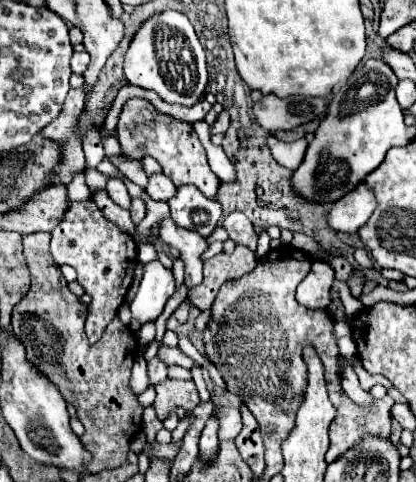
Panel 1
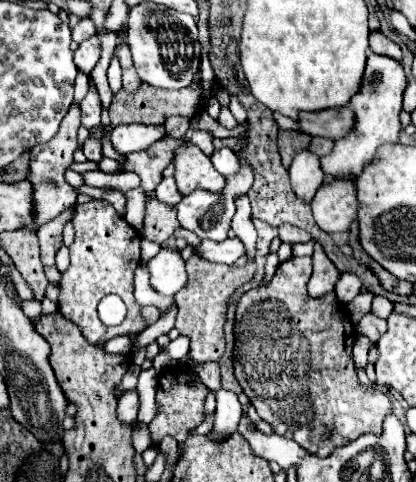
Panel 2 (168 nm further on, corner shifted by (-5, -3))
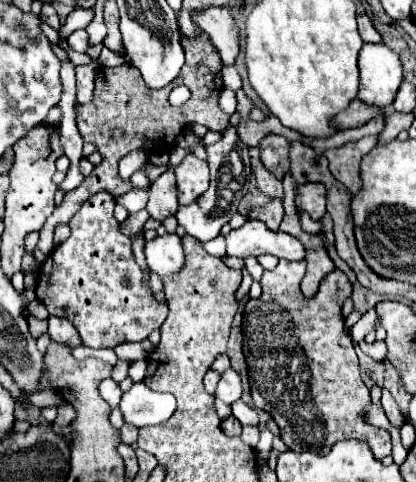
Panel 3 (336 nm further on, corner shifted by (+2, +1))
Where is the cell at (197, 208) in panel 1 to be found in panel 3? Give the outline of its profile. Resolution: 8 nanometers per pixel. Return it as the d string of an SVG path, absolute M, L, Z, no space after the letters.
M229 126L223 134L223 138L211 146L205 146L207 150L207 162L211 166L211 186L209 190L197 198L189 206L179 206L177 220L185 228L185 232L201 242L213 240L221 234L221 228L231 220L231 216L237 212L237 206L241 198L249 190L249 178L251 178L251 166L249 166L249 148L239 140L235 126Z

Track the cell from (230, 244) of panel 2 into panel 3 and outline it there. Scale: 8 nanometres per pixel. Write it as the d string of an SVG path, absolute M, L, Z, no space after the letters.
M247 220L241 228L231 230L227 236L227 254L249 258L259 254L273 254L285 260L305 258L303 244L285 232L269 230L261 220Z

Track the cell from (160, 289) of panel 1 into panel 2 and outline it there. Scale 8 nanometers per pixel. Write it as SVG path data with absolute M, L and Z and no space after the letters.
M162 248L160 254L148 262L148 270L152 288L162 296L174 296L186 284L186 270L178 250Z

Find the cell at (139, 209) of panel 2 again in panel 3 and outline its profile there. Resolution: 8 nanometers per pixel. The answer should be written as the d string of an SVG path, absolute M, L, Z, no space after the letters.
M143 150L132 151L119 162L119 174L123 180L129 180L148 160L149 153Z

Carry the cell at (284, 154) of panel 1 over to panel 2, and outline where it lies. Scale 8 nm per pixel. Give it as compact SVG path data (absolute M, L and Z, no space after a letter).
M308 148L296 152L290 166L290 180L296 196L300 196L302 200L312 200L316 190L324 182L324 172L320 168L318 156Z

